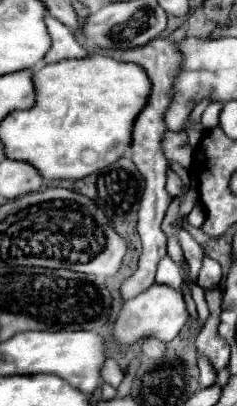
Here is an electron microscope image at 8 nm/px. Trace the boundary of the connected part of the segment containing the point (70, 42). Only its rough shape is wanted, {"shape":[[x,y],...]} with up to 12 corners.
{"shape":[[47,16],[53,44],[45,62],[85,58],[73,32]]}

